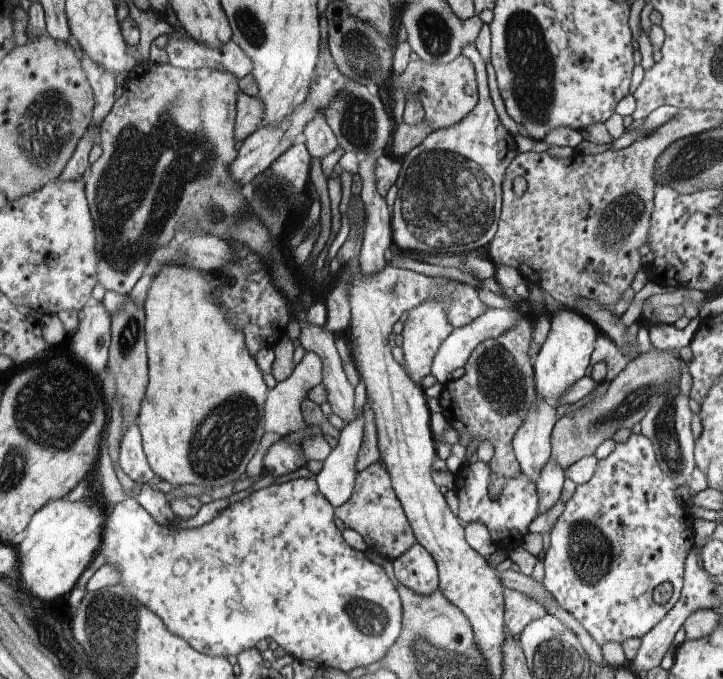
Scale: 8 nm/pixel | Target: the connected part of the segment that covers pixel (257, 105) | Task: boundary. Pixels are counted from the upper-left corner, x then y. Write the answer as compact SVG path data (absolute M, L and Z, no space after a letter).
M239 94L237 126L235 126L237 141L244 141L259 129L263 118L265 118L265 104L255 96Z

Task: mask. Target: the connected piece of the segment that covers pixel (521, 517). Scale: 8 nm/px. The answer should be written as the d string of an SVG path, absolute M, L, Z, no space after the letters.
M477 461L474 464L464 463L455 473L456 495L458 496L458 517L463 526L472 522L482 523L487 529L494 544L509 552L520 548L530 525L540 514L538 486L529 477L521 474L517 479L507 482L500 498L490 496L489 486L492 478L490 464Z

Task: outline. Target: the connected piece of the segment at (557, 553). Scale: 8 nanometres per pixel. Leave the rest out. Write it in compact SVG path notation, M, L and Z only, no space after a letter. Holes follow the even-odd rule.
M641 433L632 434L625 443L617 444L615 450L606 459L600 460L597 473L589 482L577 486L574 495L564 506L563 515L550 532L550 546L544 557L545 576L543 584L561 606L585 626L585 629L601 647L609 642L622 643L625 640L631 640L631 638L642 639L667 617L675 605L675 600L679 598L681 578L683 578L683 560L693 546L693 530L691 520L687 516L687 510L679 504L677 491L677 484L659 465L654 443ZM669 582L671 582L672 596L665 604L657 602L654 596L655 590L660 585Z

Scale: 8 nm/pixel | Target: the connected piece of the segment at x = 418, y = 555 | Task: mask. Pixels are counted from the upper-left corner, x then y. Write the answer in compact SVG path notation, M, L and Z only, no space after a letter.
M418 542L392 563L394 574L400 584L416 594L429 597L440 590L438 563Z

